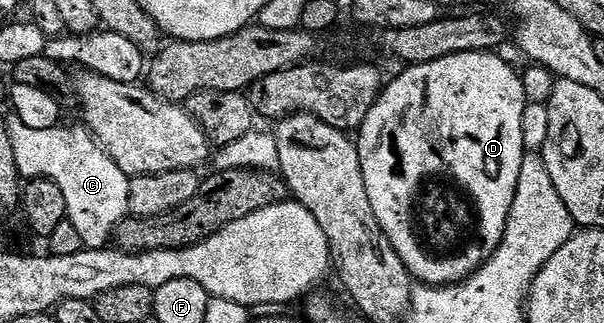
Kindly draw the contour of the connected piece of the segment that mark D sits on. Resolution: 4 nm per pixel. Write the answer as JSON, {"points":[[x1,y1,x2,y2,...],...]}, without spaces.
{"points":[[462,52,454,56,442,56,442,60,434,60,417,66,409,65,392,83,385,85,380,91,374,108,366,116,358,131,358,145,362,160,363,176,366,190,374,207,378,222,386,232,390,244,402,256,408,273,417,283,426,286,452,286,463,282,502,244,506,224,510,216,510,208,514,204,514,196,518,188,518,172,524,163,525,149,522,140,522,112,529,101,524,91,524,80,519,69,515,70,510,63,496,52]]}

